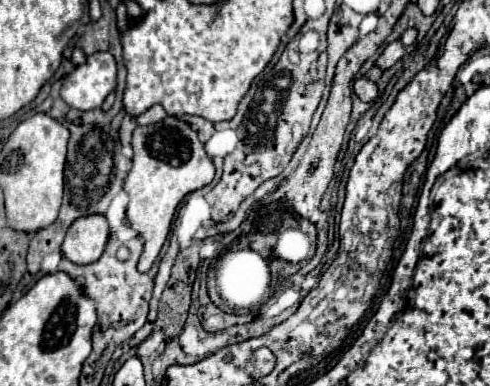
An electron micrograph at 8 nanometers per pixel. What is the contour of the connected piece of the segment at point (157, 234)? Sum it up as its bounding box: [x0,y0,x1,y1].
[124,116,214,272]

